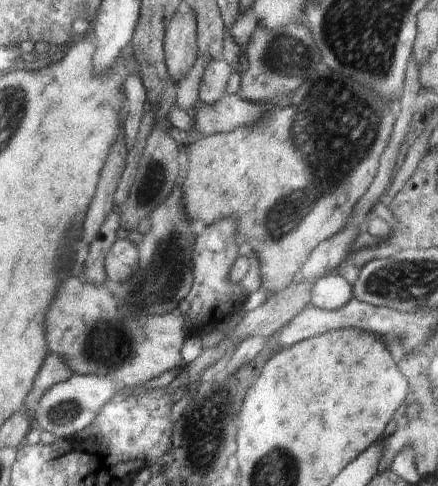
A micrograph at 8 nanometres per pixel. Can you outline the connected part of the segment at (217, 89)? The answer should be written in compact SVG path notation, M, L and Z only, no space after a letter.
M219 58L207 63L198 88L200 103L210 105L220 101L225 94L229 74L231 74L231 70L229 70L229 64L225 60Z

